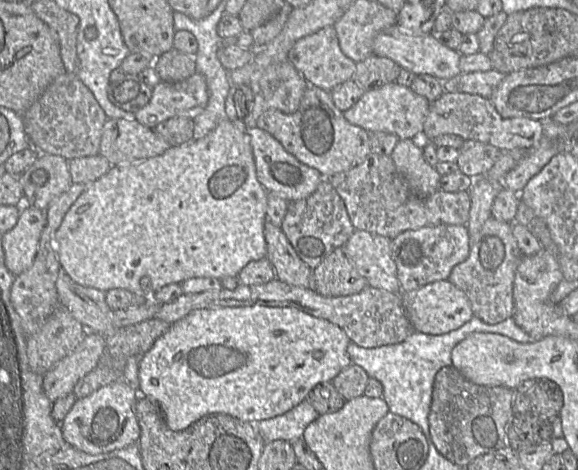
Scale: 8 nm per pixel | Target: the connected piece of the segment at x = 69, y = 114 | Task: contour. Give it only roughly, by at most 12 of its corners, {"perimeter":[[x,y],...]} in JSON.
{"perimeter":[[76,74],[24,113],[39,154],[99,155],[108,119]]}

